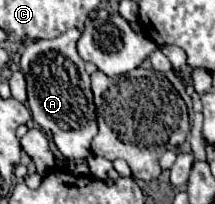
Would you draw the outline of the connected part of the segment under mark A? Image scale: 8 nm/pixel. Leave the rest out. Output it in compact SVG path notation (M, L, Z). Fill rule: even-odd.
M72 27L56 39L28 43L20 55L20 67L28 83L28 107L32 119L46 135L50 135L66 159L86 159L90 155L90 143L98 133L90 75L86 73L80 55L76 55L78 37L80 31Z

